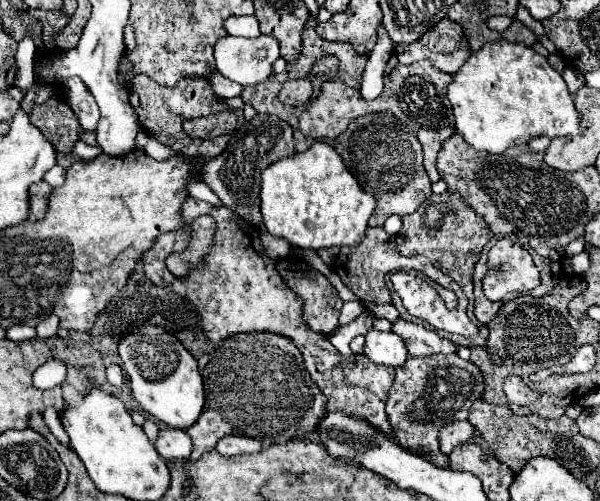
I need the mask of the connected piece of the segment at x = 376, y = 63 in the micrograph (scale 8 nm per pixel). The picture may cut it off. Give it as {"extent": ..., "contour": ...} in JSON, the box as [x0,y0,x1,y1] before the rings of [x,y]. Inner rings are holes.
{"extent":[360,28,392,96],"contour":[[[380,28],[380,38],[376,42],[376,54],[370,54],[368,64],[362,72],[362,88],[360,92],[366,96],[378,96],[384,88],[384,68],[386,62],[392,54],[392,46],[390,46],[390,38],[386,36],[384,28]]]}

